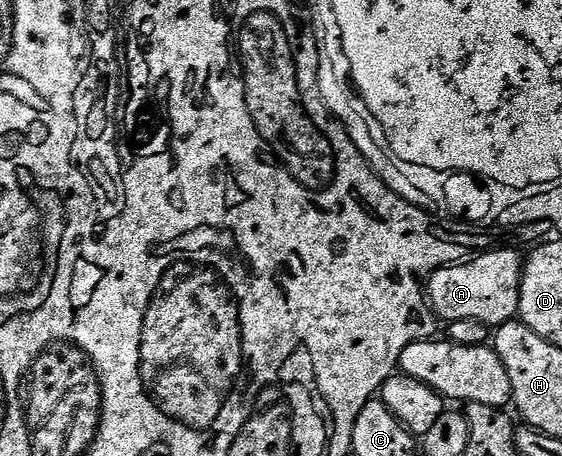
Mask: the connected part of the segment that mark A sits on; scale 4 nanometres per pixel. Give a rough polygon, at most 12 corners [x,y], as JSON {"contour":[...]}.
{"contour":[[489,249],[426,278],[440,322],[518,318],[524,254]]}

